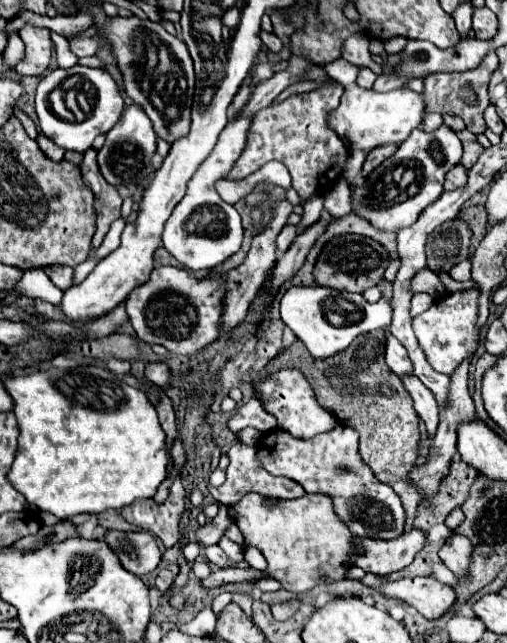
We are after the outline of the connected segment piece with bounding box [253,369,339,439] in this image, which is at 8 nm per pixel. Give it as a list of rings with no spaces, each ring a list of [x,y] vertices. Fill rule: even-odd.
[[[279,369],[277,373],[271,373],[267,379],[261,379],[259,383],[253,383],[259,393],[259,401],[263,403],[263,409],[277,419],[277,429],[291,433],[297,439],[311,439],[319,433],[327,433],[339,425],[337,417],[321,407],[315,399],[315,391],[305,379],[305,375],[297,369]]]

